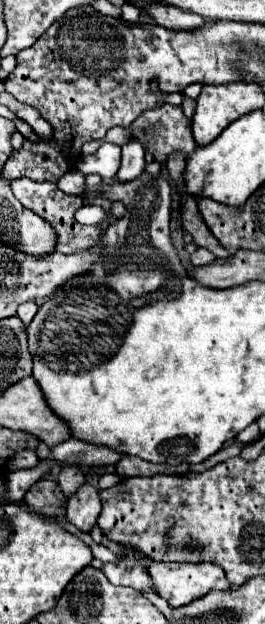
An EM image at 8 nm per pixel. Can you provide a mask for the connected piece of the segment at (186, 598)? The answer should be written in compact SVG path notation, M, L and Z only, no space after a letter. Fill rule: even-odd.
M150 562L148 572L156 584L156 592L172 608L190 604L192 600L202 598L210 590L230 588L224 570L218 564L210 562L200 562L200 564Z

